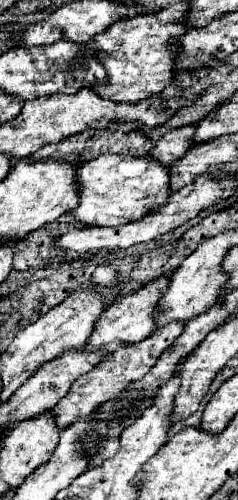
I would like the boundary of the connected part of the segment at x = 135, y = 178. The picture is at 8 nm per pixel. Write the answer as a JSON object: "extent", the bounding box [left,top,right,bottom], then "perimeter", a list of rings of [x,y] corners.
{"extent":[70,154,170,226],"perimeter":[[[100,154],[76,168],[76,184],[80,202],[70,214],[84,226],[118,226],[138,220],[150,210],[166,204],[170,166],[158,164],[150,156],[132,158],[124,154]]]}

